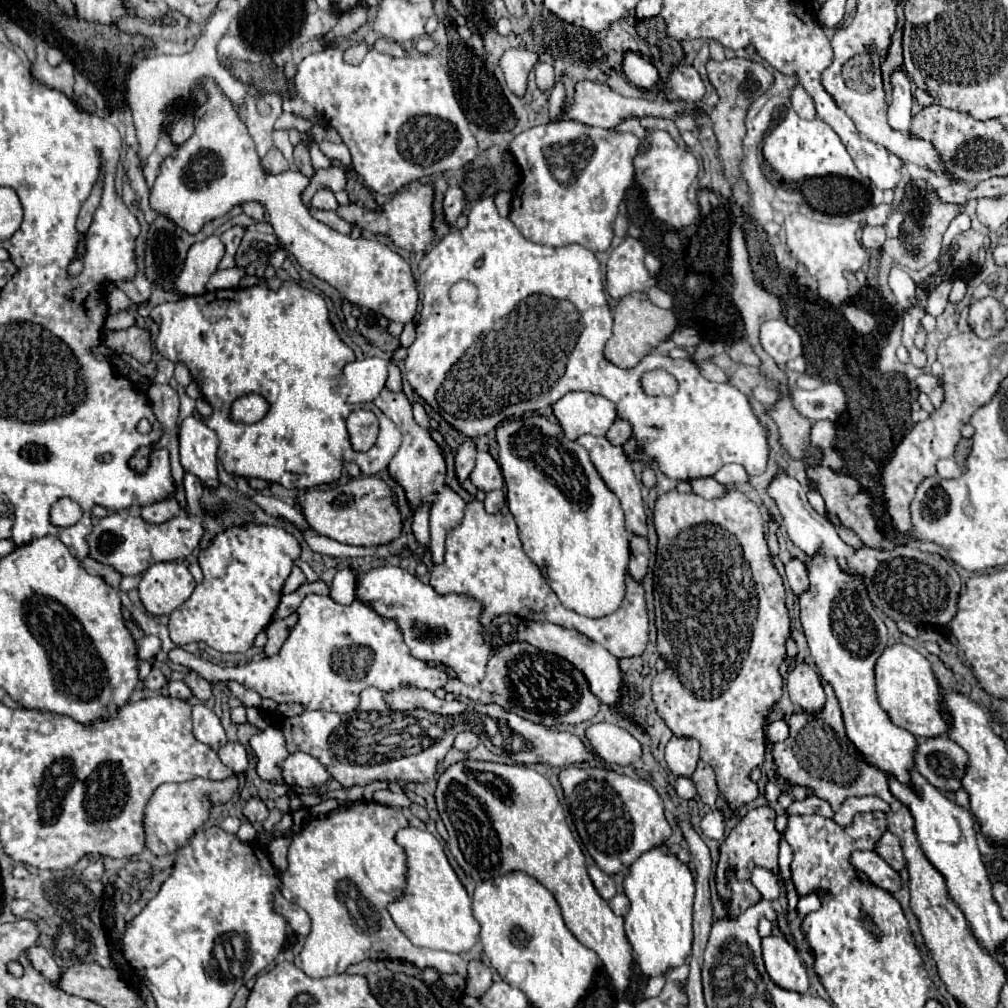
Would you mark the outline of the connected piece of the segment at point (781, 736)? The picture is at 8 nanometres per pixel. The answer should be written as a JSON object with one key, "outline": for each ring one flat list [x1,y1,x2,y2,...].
{"outline":[[774,720,772,724,768,724,766,728,766,736,772,740,772,742,782,742,788,738,788,724,784,720]]}

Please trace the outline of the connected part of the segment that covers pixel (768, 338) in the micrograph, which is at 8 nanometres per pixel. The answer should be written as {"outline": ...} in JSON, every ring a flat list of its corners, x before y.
{"outline":[[784,318,766,320,760,326,760,346,774,358,778,366,784,366,788,360,802,354,800,334,788,326]]}

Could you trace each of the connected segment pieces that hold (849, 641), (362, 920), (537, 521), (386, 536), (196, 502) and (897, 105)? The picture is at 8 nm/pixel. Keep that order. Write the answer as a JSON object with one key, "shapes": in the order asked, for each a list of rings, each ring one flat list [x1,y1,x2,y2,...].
{"shapes":[[[818,554,808,564,810,590,800,596,800,616,804,634,816,664,818,674,834,688,842,708,848,740,862,754,862,760,876,766,898,782,912,786,910,772,914,770,916,736,908,730,892,724,890,716,878,704,874,666,888,644,888,630,876,616,876,610,868,598,862,576,850,576,842,572,834,558]],[[354,802,350,808,344,808,332,816,310,818,308,824,304,824,304,828,292,836,288,848,288,870,280,876,280,890,286,900,304,908,312,920,312,930,300,952,300,968,308,976,322,978,342,974,350,964,358,964,366,958,398,958,414,964,420,970,434,968,440,974,464,974,466,962,462,960,462,956,414,946,402,934,402,930,398,930,388,914,388,904,394,902,394,898,400,898,402,886,406,886,406,852,402,850,402,846,398,846,398,842,394,842,394,834,406,826,408,820,404,814,400,816,398,808,376,802]],[[544,416,508,420,498,426,496,440,500,446,498,462,508,488,508,508,518,524,526,556,542,570,564,608,588,618,602,618,618,610,626,594,624,578,630,558,630,534,624,528,624,514,618,498,598,476,586,448,578,442,570,442,562,434,560,424,548,422]],[[378,476,352,478,328,490,306,490,300,494,308,524,320,534,350,546,380,546,396,540,402,532,402,516,396,508,394,490]],[[184,472,184,490,188,498,188,512,196,514,200,512,200,496,202,496,202,482,198,476]],[[894,72,892,84,894,84,894,94,892,94,892,102,888,106,888,124,894,130,908,132,910,124,912,124,912,116,910,116,912,92,910,92,910,84,908,84,906,74]]]}

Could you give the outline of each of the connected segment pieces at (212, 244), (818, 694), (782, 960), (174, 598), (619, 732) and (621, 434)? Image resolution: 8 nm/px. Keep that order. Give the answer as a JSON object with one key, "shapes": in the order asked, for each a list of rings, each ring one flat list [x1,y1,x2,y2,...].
{"shapes":[[[208,236,202,242,196,242,184,260,184,268,176,278,176,288,184,296,204,294,206,282,216,272,218,262,224,256,224,244,218,236]],[[806,662,796,664,796,668,790,672,788,692,790,692,790,700,808,714,816,714,826,704,820,676]],[[784,936,762,938,762,956,764,956,766,972,770,974,776,986,800,994,808,990,810,984,808,984,806,968,802,966,802,960,794,950,794,946,790,946]],[[160,562,142,574,138,592,150,614,164,616,184,604,194,588,196,582,184,562]],[[594,724,586,730,592,750,608,764,628,766,642,758,642,744,624,728,612,724]],[[616,420,616,422,610,426,610,430,606,432,606,438,608,438,614,446,622,446,630,436,632,436,632,428,630,428,630,424,624,422,624,420]]]}

